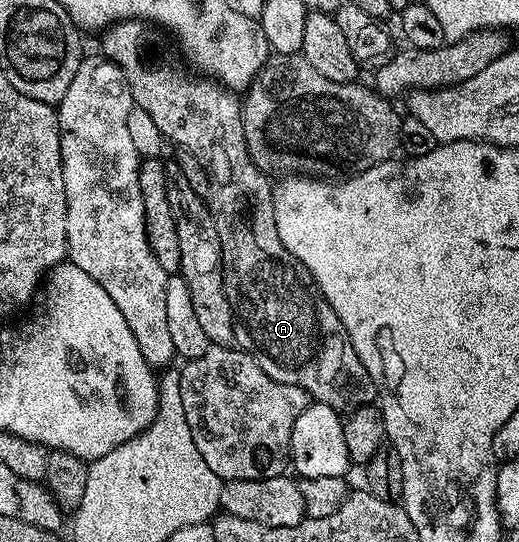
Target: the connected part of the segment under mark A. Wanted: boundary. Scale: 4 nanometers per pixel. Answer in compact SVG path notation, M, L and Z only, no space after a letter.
M146 20L116 22L102 36L102 55L117 64L125 74L134 107L153 117L164 141L171 143L172 140L179 144L175 146L193 154L193 158L197 158L207 171L211 195L206 197L206 201L223 251L223 285L225 298L229 298L231 314L235 317L235 344L248 352L257 366L269 374L269 378L279 384L305 390L312 401L334 405L335 392L347 392L349 399L359 400L355 402L374 401L377 396L375 383L369 378L365 366L361 366L361 358L357 358L357 350L353 350L353 342L345 326L341 326L341 318L337 318L337 314L333 314L333 306L325 302L313 274L309 274L309 270L305 270L305 266L297 262L289 250L285 250L281 234L277 234L273 184L267 181L270 180L268 173L260 171L251 160L242 128L240 97L211 78L182 80L172 41Z

